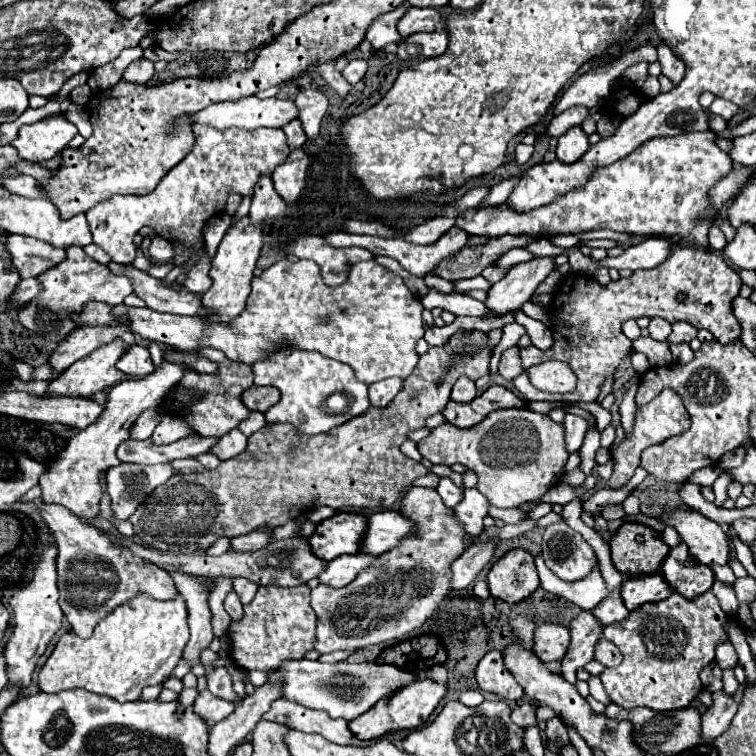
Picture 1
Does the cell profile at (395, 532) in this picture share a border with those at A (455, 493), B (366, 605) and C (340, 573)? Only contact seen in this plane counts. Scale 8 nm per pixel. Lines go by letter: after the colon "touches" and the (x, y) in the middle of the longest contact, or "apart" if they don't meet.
A: apart
B: touches (405, 536)
C: touches (369, 553)

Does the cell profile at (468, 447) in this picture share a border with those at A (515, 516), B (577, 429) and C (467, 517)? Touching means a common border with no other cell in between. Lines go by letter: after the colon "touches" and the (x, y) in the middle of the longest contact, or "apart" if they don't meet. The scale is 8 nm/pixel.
A: touches (504, 507)
B: touches (564, 439)
C: touches (483, 495)

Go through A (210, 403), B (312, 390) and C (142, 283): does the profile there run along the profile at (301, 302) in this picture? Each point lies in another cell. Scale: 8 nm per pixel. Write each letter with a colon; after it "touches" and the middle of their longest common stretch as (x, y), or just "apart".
A: touches (224, 354)
B: touches (320, 354)
C: touches (171, 312)

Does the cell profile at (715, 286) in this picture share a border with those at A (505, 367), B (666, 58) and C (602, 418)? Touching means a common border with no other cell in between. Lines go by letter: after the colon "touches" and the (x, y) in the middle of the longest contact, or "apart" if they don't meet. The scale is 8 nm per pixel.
A: touches (522, 366)
B: apart
C: touches (583, 401)

